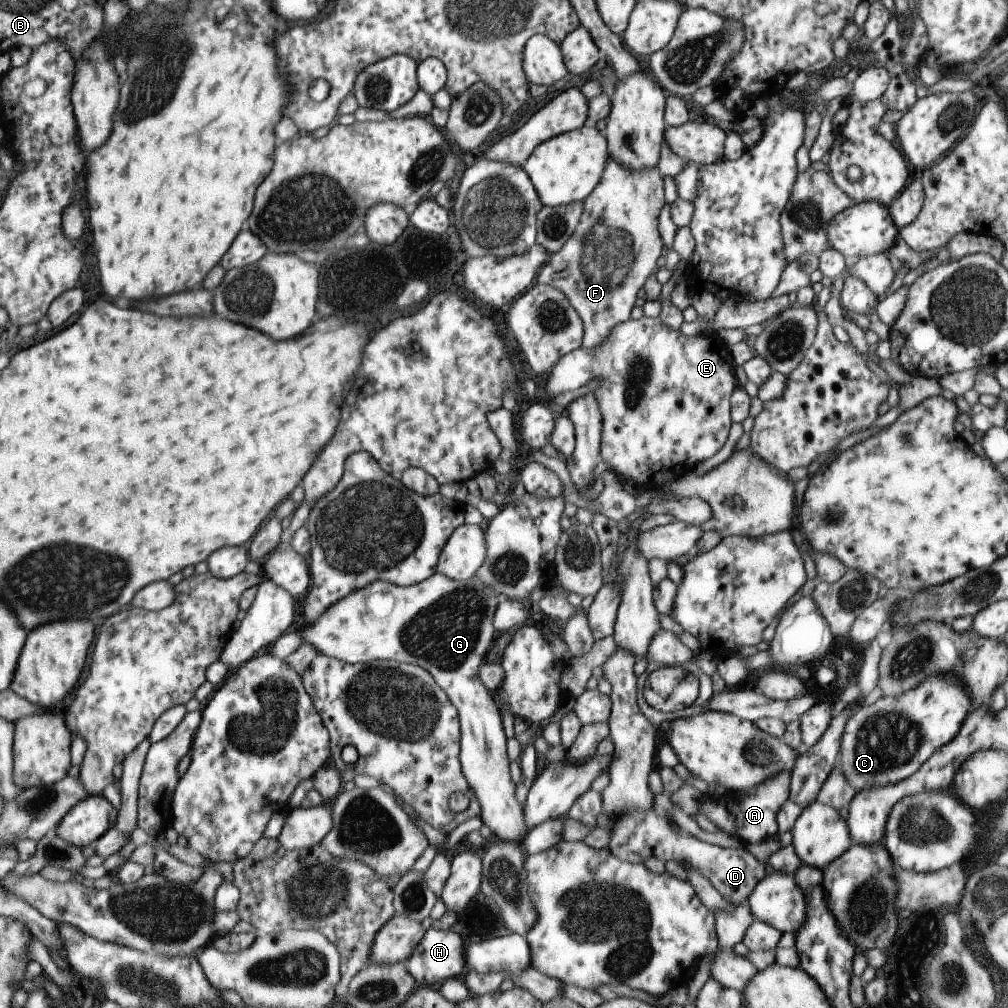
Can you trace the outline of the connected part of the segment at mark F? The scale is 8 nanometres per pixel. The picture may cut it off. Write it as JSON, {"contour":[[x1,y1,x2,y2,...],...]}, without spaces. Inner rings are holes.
{"contour":[[608,157,600,182,584,201,583,213,576,230,557,253,549,255,546,264,539,270,538,285,545,284,561,290,582,319,582,348,592,350,600,346,610,336,614,326,631,319,630,313,635,306,638,290,657,271,656,264,662,256,664,244,658,230,658,219,664,204,664,181,658,167,634,172]]}

